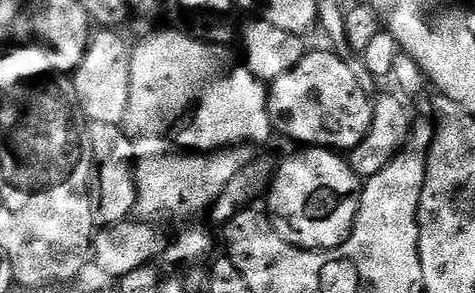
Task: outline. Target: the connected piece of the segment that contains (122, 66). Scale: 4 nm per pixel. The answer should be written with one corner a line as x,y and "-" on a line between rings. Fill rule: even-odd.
95,29
84,52
84,60
72,71
74,95
83,119
96,124
116,124
122,126
128,112
128,92
132,80
131,43
122,39
116,30

